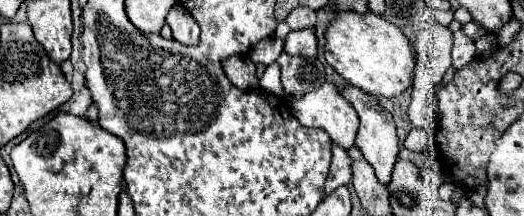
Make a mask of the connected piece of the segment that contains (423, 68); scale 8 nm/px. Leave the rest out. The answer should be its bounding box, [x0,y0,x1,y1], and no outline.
[407,25,453,127]

